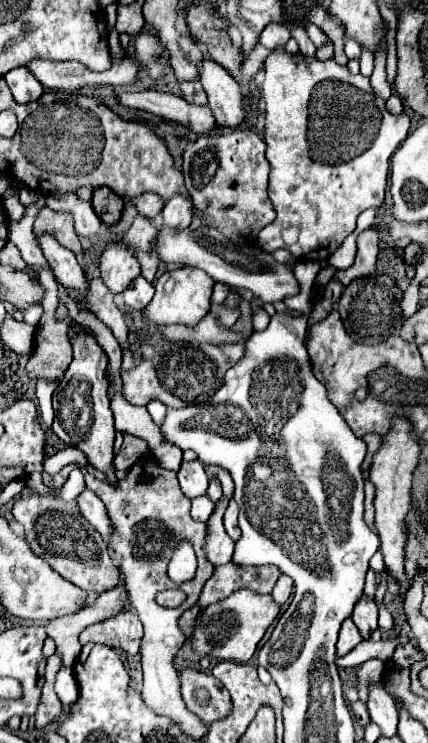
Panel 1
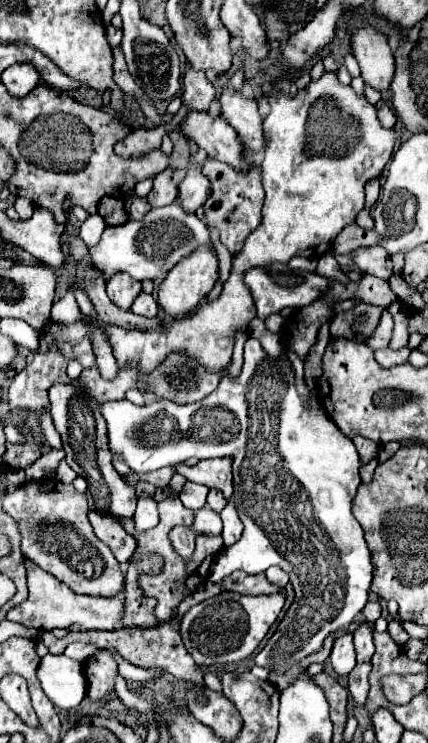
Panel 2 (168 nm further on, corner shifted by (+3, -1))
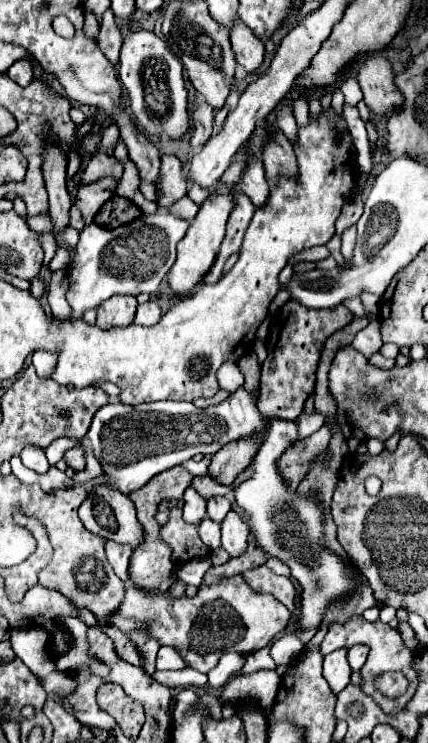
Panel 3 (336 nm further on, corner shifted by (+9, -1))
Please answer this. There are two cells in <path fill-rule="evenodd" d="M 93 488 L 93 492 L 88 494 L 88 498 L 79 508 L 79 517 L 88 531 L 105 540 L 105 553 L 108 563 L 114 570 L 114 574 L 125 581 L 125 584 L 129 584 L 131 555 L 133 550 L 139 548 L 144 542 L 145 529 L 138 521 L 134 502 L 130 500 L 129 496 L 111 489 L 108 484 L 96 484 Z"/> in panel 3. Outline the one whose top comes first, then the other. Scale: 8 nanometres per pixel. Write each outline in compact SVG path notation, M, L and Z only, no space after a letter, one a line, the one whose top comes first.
M96 484L93 488L93 492L88 494L88 498L79 508L79 517L84 522L84 527L104 540L129 545L132 550L139 548L144 542L145 529L138 521L134 502L129 496L108 487L108 484Z
M105 540L105 553L114 574L129 584L129 563L132 555L129 545L120 545L114 541Z

